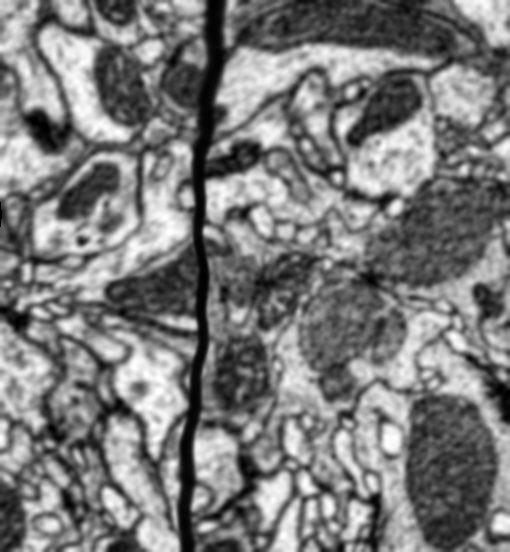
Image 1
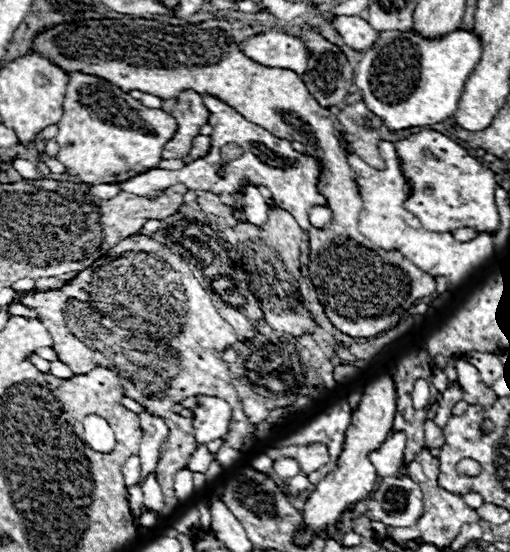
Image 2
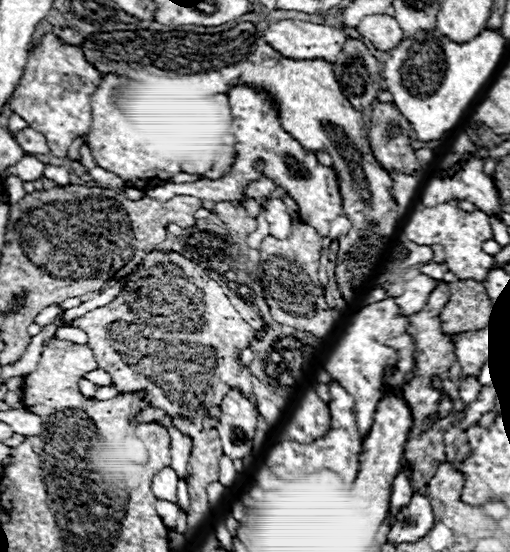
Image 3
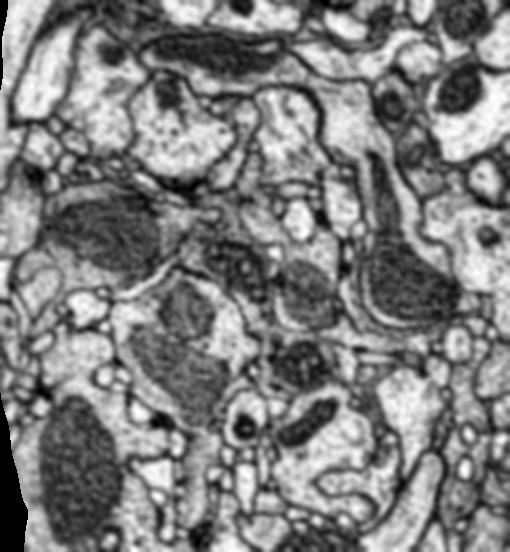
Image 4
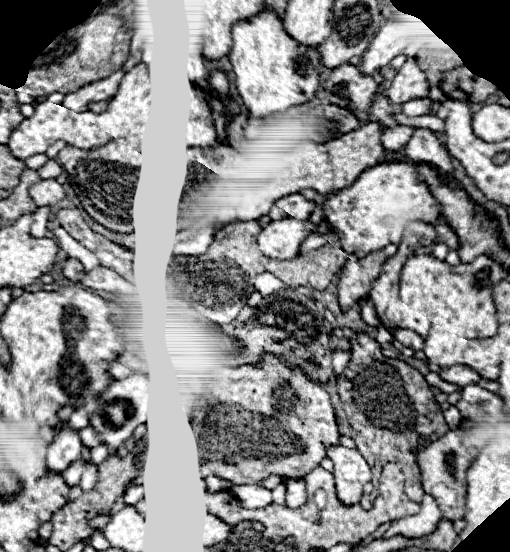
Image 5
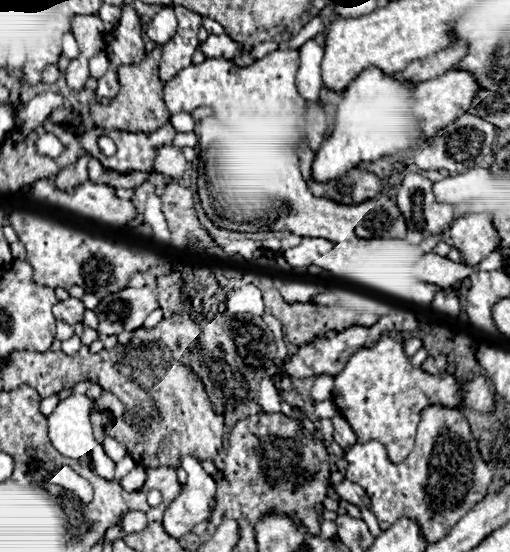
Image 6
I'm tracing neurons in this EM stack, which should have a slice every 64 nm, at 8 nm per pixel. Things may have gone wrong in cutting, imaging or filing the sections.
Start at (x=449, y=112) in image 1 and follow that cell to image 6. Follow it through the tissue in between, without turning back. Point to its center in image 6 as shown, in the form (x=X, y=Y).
(x=440, y=480)

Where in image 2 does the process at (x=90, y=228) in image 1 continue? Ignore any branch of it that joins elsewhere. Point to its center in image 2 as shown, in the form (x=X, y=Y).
(x=454, y=190)

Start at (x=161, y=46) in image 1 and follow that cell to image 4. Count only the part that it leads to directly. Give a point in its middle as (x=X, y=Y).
(x=418, y=63)

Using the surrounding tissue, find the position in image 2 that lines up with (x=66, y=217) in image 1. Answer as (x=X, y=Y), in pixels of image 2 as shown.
(x=465, y=182)

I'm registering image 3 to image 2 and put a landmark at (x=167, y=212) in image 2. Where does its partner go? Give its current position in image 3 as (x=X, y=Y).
(x=191, y=225)

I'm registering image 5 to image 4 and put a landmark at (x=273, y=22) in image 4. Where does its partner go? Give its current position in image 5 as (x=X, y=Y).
(x=474, y=152)

